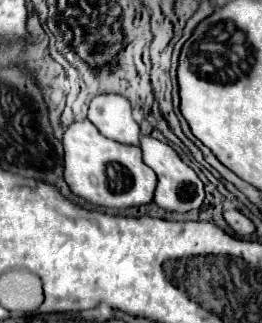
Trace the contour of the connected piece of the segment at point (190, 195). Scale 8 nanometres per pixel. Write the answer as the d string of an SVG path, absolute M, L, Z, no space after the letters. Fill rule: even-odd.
M140 136L140 148L144 154L144 162L156 172L158 176L158 188L154 194L154 202L164 208L164 210L172 210L172 212L188 212L194 208L200 208L202 200L204 200L204 184L202 180L196 176L196 172L186 166L180 156L164 142L152 138L152 136Z

